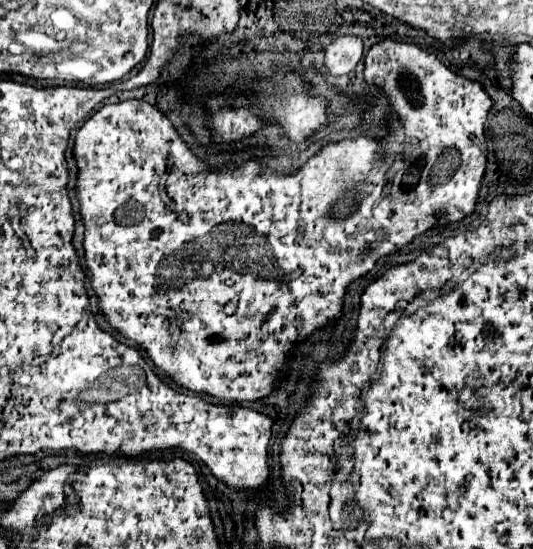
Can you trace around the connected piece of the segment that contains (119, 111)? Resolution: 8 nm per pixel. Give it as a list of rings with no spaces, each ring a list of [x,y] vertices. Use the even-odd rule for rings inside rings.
[[[383,39],[369,49],[369,53],[365,57],[365,81],[373,83],[373,85],[381,85],[391,97],[393,121],[389,127],[389,135],[383,141],[373,141],[367,135],[359,135],[359,137],[345,139],[339,143],[329,143],[327,147],[323,147],[323,151],[319,151],[315,157],[311,157],[293,175],[283,175],[283,173],[275,173],[271,169],[263,169],[253,159],[247,161],[243,167],[233,167],[231,171],[223,171],[223,173],[209,171],[207,173],[207,165],[203,161],[199,161],[191,153],[191,149],[179,139],[179,135],[175,133],[169,119],[157,107],[149,105],[147,101],[139,101],[139,99],[129,99],[123,103],[113,103],[113,105],[101,107],[77,131],[75,145],[73,145],[73,155],[77,161],[77,171],[79,171],[75,191],[77,191],[77,199],[79,199],[79,213],[85,223],[85,241],[83,241],[85,265],[89,271],[89,281],[91,281],[93,293],[99,297],[99,313],[105,317],[105,321],[115,331],[119,331],[121,335],[125,335],[127,339],[137,343],[141,349],[145,349],[149,359],[153,361],[153,365],[157,369],[161,369],[163,373],[167,373],[179,387],[185,387],[193,393],[213,395],[225,403],[251,403],[251,401],[259,401],[259,399],[271,395],[273,391],[277,391],[279,383],[291,375],[293,345],[297,341],[299,343],[307,341],[315,331],[337,325],[337,321],[343,313],[343,297],[347,293],[347,287],[355,279],[367,275],[381,257],[401,251],[417,235],[421,235],[433,227],[439,227],[439,225],[445,227],[449,223],[457,223],[475,211],[479,187],[481,187],[485,167],[487,167],[485,121],[487,121],[489,109],[493,105],[493,99],[483,89],[483,85],[479,81],[471,81],[471,79],[465,79],[463,75],[449,71],[433,53],[421,49],[417,43],[405,43],[405,41],[395,41],[395,39]],[[165,159],[167,159],[167,171],[169,171],[169,177],[165,181],[165,191],[189,215],[189,229],[193,233],[189,241],[185,241],[185,235],[179,235],[181,225],[183,225],[181,219],[177,219],[177,215],[171,209],[167,209],[159,197],[159,183],[165,175]],[[437,165],[439,165],[439,183],[435,183],[435,187],[431,187],[429,177],[431,177],[433,169],[437,169]],[[343,193],[351,193],[353,197],[357,197],[359,209],[357,209],[357,213],[353,213],[351,219],[337,221],[337,219],[329,217],[329,211],[331,211],[331,205]]]

